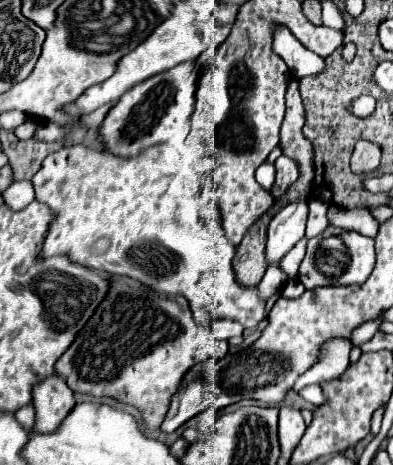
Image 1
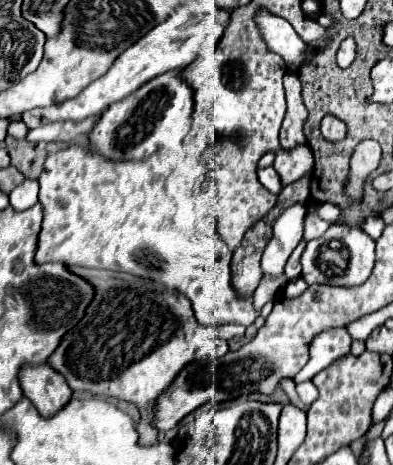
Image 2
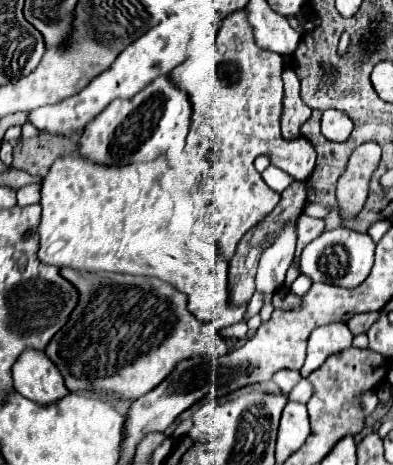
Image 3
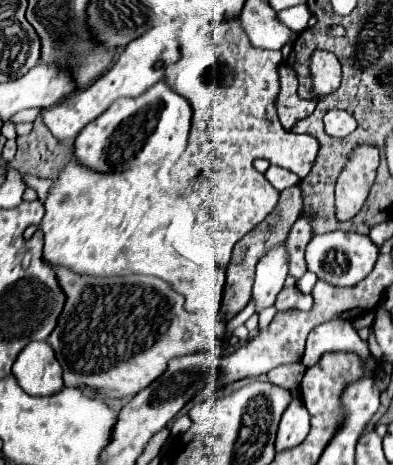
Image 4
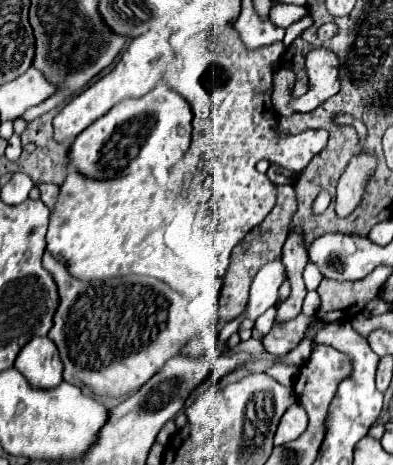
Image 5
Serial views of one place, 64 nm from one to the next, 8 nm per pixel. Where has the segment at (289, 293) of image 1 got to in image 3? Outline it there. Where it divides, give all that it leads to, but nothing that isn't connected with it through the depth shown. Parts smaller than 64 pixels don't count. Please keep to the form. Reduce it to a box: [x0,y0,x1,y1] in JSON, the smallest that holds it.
[290,274,310,296]

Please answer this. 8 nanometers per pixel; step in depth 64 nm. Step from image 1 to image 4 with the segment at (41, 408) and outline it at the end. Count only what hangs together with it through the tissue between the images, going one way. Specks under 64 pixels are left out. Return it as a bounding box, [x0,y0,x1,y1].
[12,342,64,396]

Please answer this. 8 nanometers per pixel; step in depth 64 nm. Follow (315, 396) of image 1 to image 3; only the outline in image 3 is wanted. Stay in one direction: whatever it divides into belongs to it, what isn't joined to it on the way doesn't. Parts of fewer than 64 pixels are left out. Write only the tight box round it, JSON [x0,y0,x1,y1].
[288,380,312,404]

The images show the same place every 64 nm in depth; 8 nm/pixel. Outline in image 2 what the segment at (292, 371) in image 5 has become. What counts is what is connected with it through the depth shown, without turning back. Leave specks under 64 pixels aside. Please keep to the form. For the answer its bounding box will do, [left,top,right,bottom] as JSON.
[280,378,308,413]

